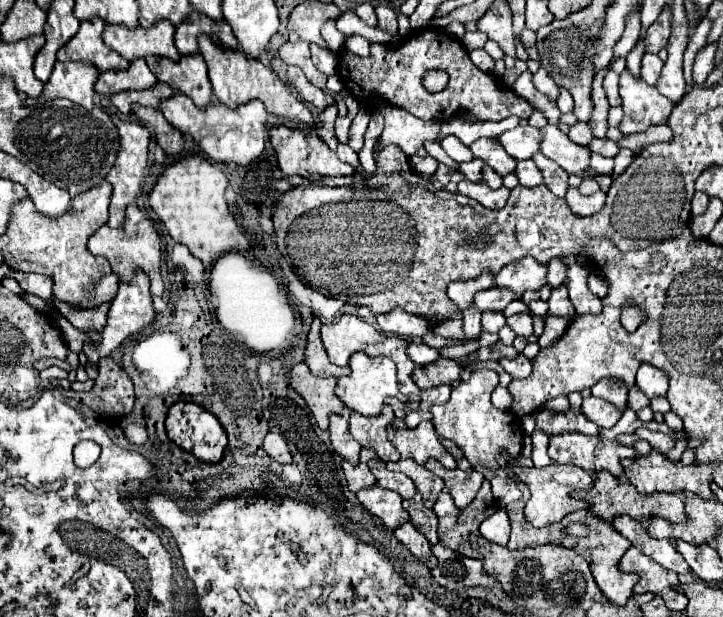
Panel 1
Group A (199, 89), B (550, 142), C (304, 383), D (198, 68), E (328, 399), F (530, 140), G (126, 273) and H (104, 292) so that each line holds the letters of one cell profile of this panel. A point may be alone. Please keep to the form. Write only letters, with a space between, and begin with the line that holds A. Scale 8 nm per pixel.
A D
B
C E
F
G
H

